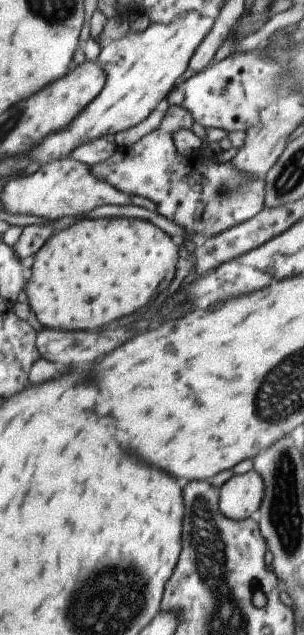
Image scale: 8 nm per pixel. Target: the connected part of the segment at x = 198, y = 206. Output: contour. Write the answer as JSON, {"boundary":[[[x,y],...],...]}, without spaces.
{"boundary":[[[157,131],[149,133],[147,137],[143,137],[141,141],[131,146],[118,146],[114,156],[103,163],[92,166],[92,172],[100,178],[105,178],[130,196],[139,195],[151,200],[157,205],[157,211],[162,216],[181,226],[187,234],[192,234],[191,240],[195,242],[225,232],[226,229],[253,217],[263,208],[263,178],[244,176],[244,173],[234,168],[229,160],[217,162],[216,157],[202,156],[199,149],[188,155],[181,155],[173,147],[171,135],[161,135]]]}

